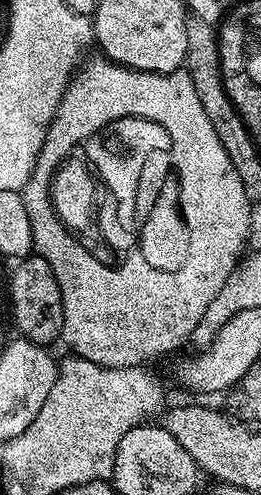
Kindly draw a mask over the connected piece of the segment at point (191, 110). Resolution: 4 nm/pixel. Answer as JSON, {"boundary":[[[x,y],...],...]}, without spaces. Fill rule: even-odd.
{"boundary":[[[103,55],[95,56],[92,58],[89,56],[79,72],[69,81],[64,98],[60,100],[58,111],[42,143],[42,151],[38,155],[34,171],[24,184],[22,192],[26,203],[26,215],[30,215],[33,250],[42,259],[46,259],[46,263],[50,263],[50,271],[54,271],[54,279],[58,279],[58,291],[62,291],[63,344],[68,344],[72,348],[69,350],[75,356],[90,359],[90,363],[98,363],[102,367],[147,366],[152,363],[148,361],[158,360],[163,353],[174,352],[183,341],[187,342],[191,338],[194,327],[198,327],[198,319],[202,319],[202,315],[206,315],[206,307],[210,307],[210,299],[218,295],[239,259],[196,263],[198,257],[194,251],[196,249],[202,251],[202,237],[192,235],[191,258],[176,270],[176,276],[159,278],[158,275],[151,273],[150,265],[144,265],[140,261],[132,263],[129,259],[122,270],[103,269],[98,264],[97,257],[88,257],[88,253],[80,253],[80,245],[72,245],[72,241],[64,237],[64,229],[56,225],[56,217],[52,217],[52,211],[48,207],[48,192],[46,192],[51,173],[62,163],[64,152],[67,152],[68,146],[72,145],[73,141],[79,141],[80,137],[84,137],[84,133],[92,133],[96,125],[106,127],[106,122],[112,121],[112,117],[120,117],[120,113],[140,113],[163,122],[163,127],[171,130],[179,157],[188,157],[188,153],[192,153],[192,149],[188,149],[192,141],[200,141],[200,145],[204,145],[204,141],[212,141],[212,149],[216,149],[212,157],[216,157],[216,165],[224,165],[224,157],[220,157],[222,143],[219,142],[219,137],[212,137],[214,129],[202,109],[201,100],[195,94],[190,75],[183,68],[176,69],[172,73],[147,73],[128,69],[125,65],[117,65],[115,61],[109,61]]]}

